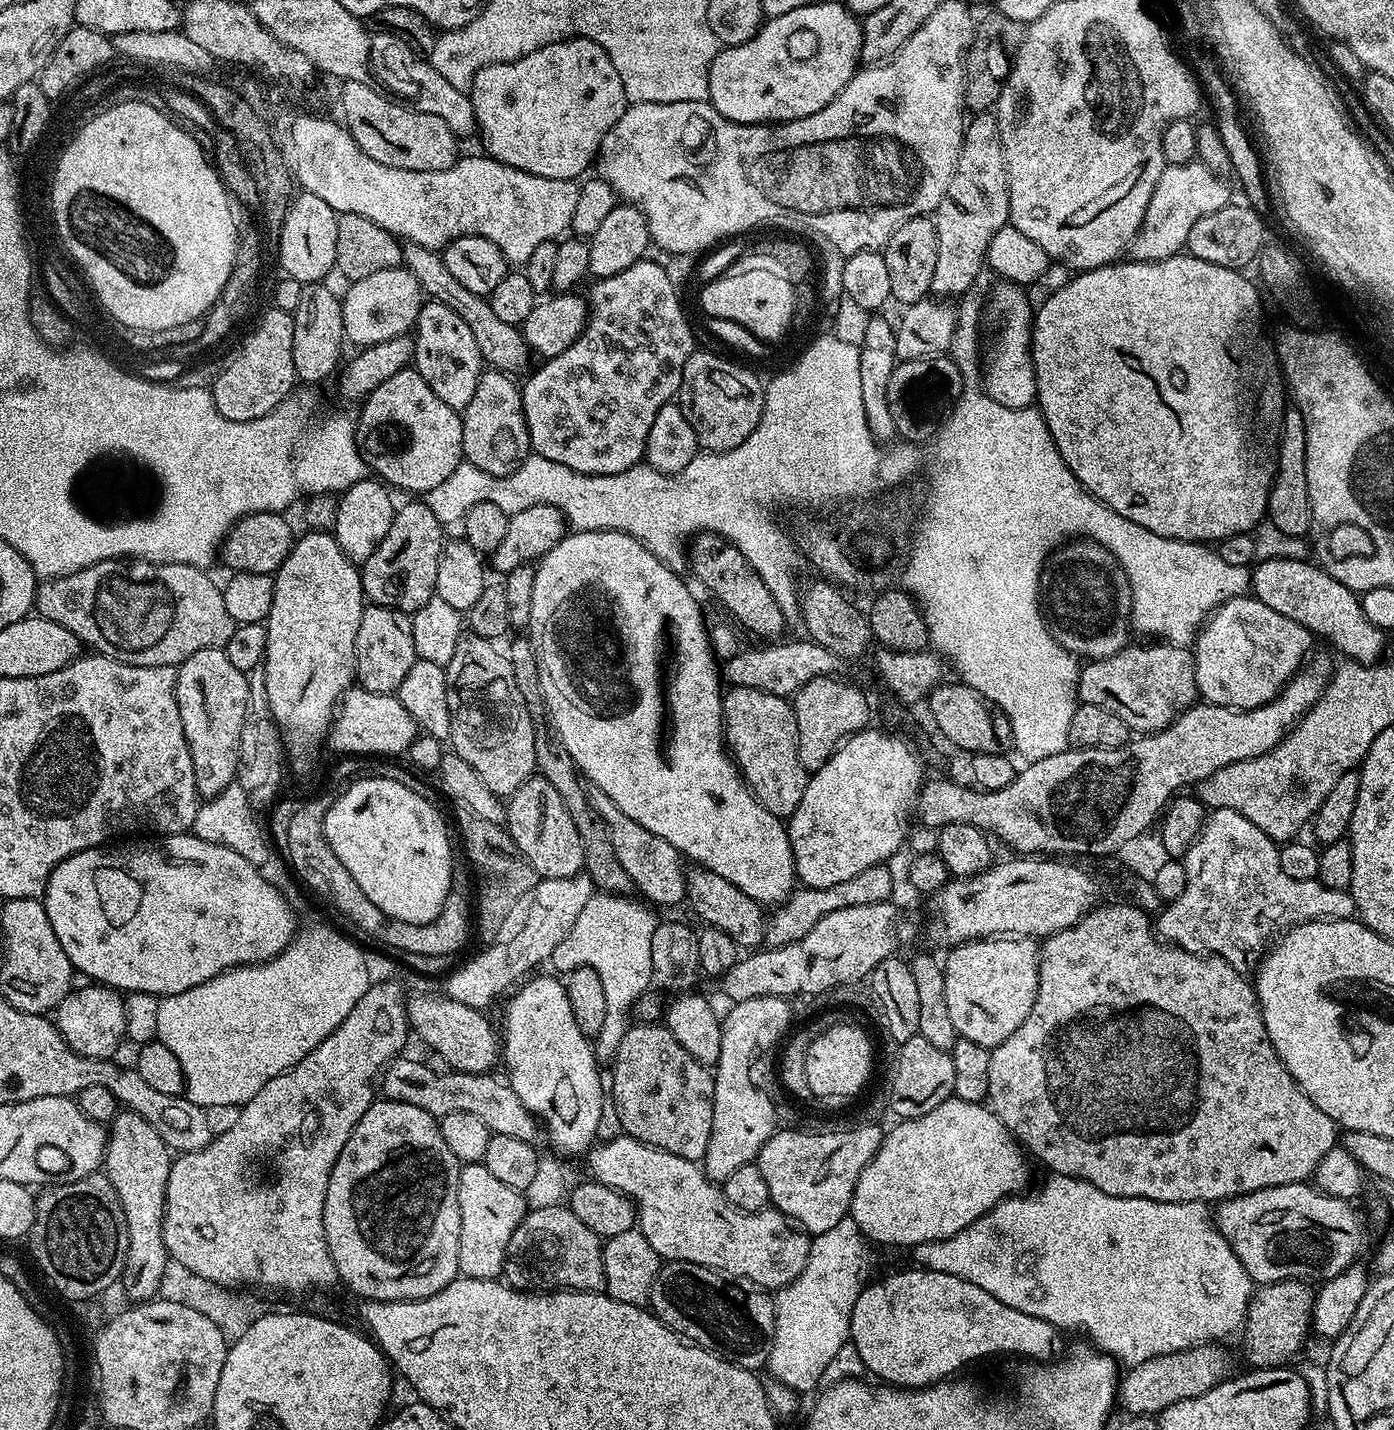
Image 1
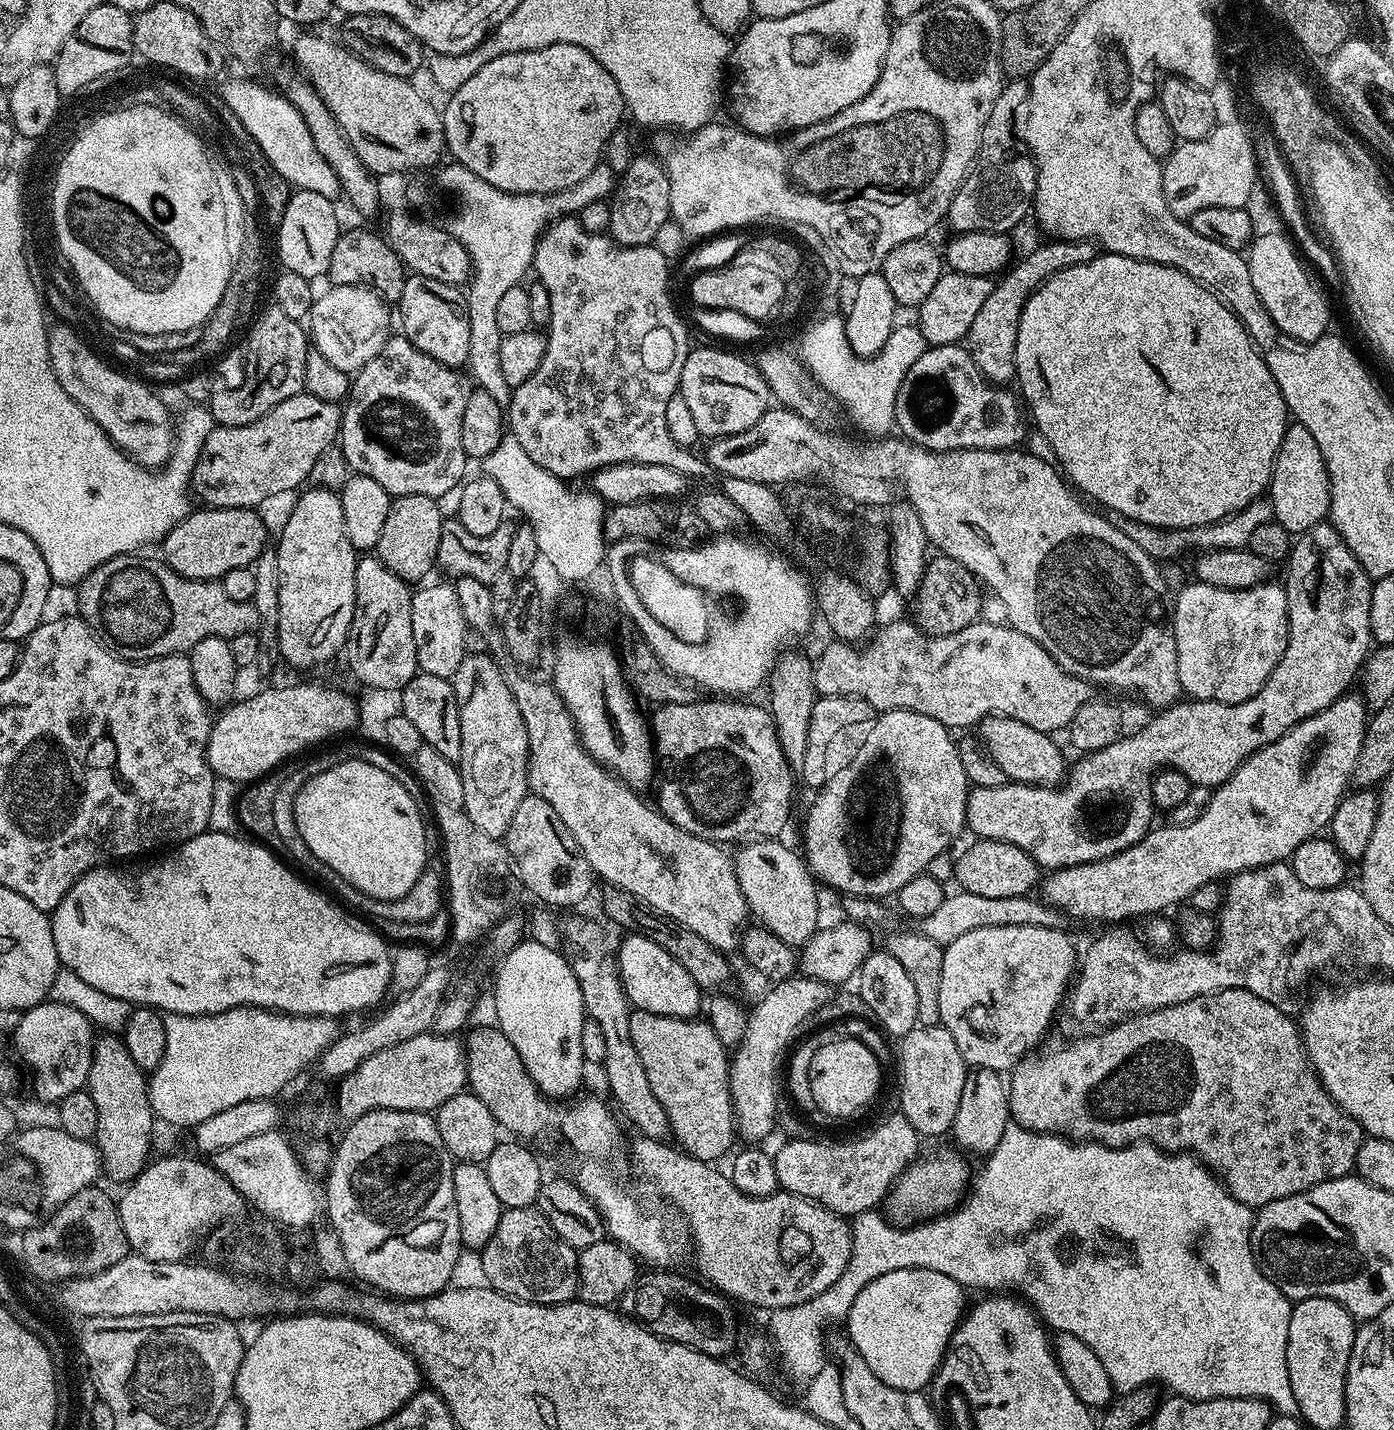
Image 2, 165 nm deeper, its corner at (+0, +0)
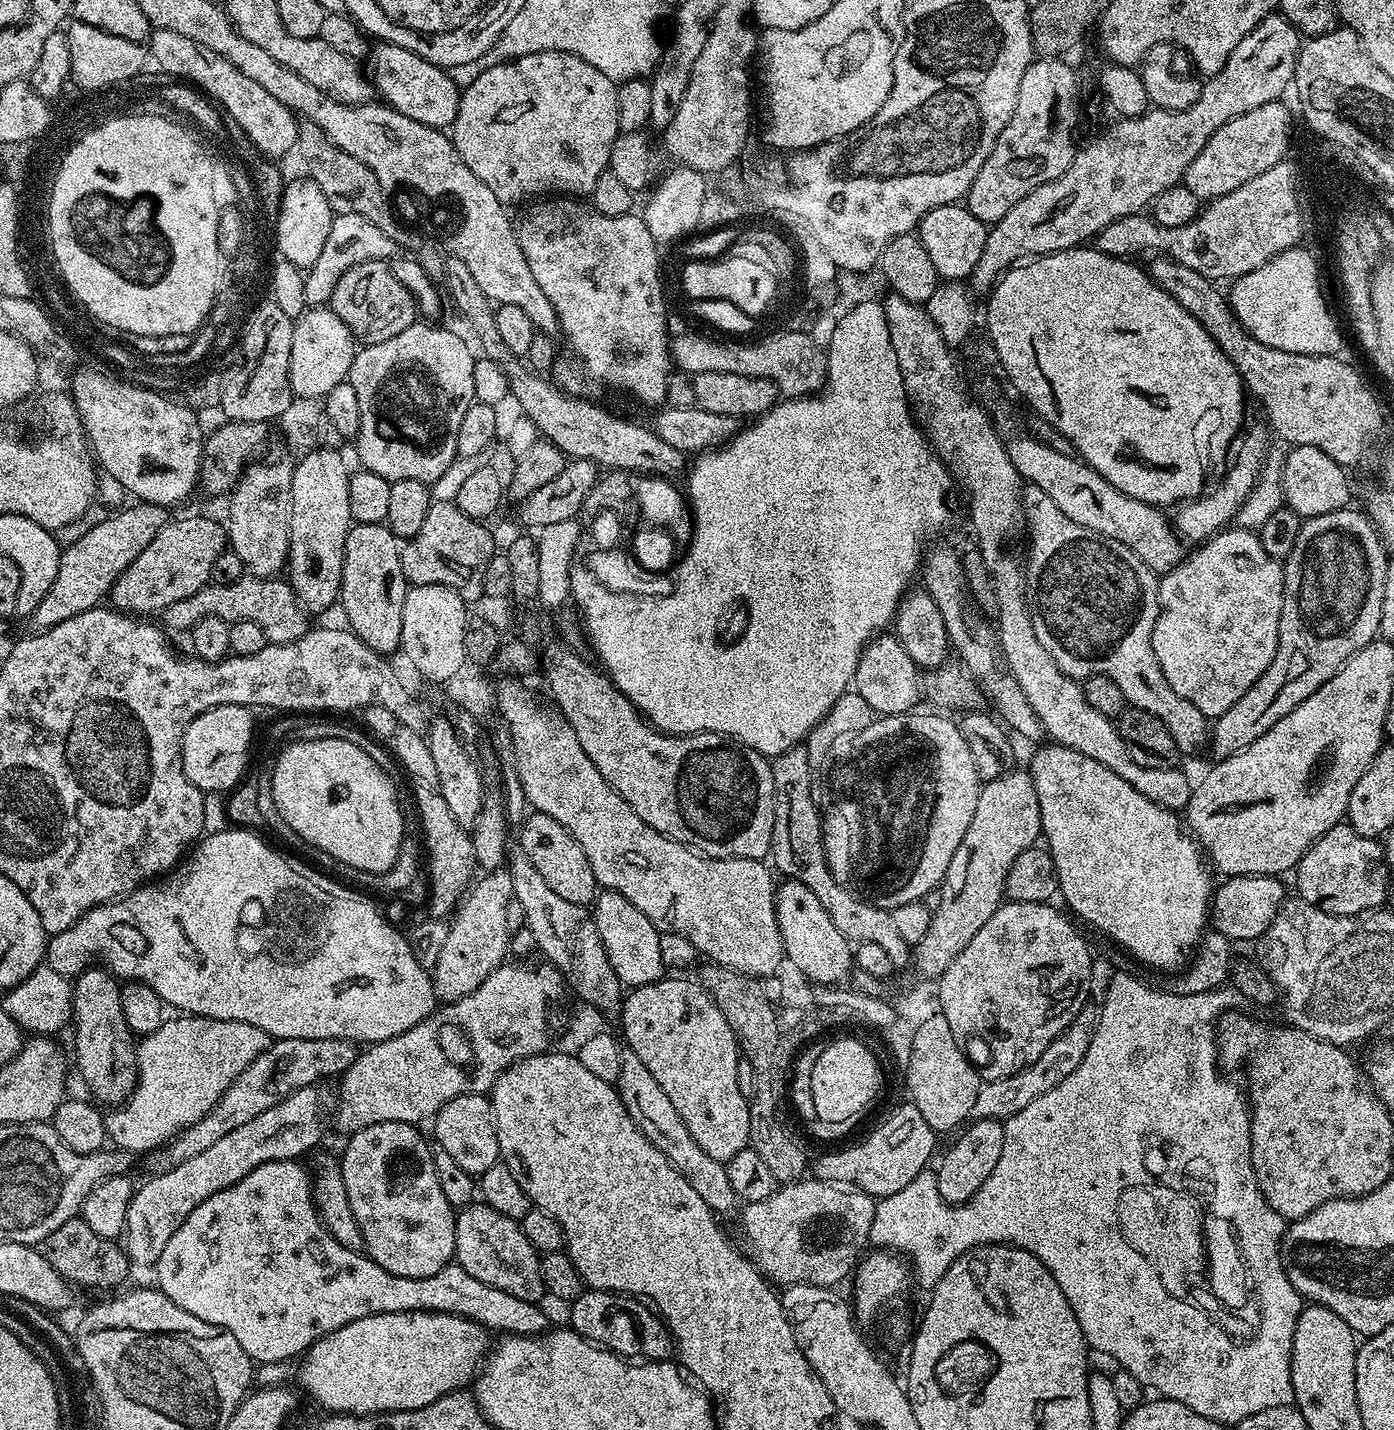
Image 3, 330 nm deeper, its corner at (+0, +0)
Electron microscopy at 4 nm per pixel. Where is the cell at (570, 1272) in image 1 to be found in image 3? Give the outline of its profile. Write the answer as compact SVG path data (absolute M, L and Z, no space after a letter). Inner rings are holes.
M473 1202L456 1212L456 1255L455 1263L478 1278L486 1286L498 1286L514 1298L533 1302L545 1295L544 1279L540 1273L541 1253L527 1240L521 1221L506 1214L498 1214L490 1205Z

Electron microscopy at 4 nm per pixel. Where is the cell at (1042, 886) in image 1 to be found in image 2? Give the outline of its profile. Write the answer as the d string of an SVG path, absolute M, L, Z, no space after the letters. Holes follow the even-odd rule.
M1345 694L1338 697L1329 708L1314 714L1310 718L1306 718L1302 722L1298 722L1298 726L1294 726L1289 732L1282 734L1282 738L1278 738L1278 742L1270 742L1270 746L1258 750L1253 756L1244 760L1242 766L1238 766L1235 774L1209 795L1206 806L1200 811L1200 816L1194 818L1194 822L1189 824L1169 823L1167 825L1168 828L1153 827L1137 844L1116 853L1115 856L1107 856L1105 860L1095 860L1089 864L1055 869L1051 874L1043 877L1043 899L1047 903L1053 904L1060 912L1063 912L1065 917L1072 919L1073 916L1076 920L1105 920L1105 925L1112 926L1117 922L1132 922L1128 920L1134 919L1135 916L1148 918L1153 914L1163 913L1165 911L1163 908L1175 909L1177 906L1191 901L1194 890L1198 890L1198 886L1214 884L1223 881L1227 877L1235 876L1238 872L1248 872L1252 868L1264 868L1267 864L1278 864L1287 861L1294 854L1294 850L1298 850L1298 846L1302 846L1302 842L1321 835L1327 829L1328 823L1334 818L1334 810L1340 804L1340 799L1346 795L1346 789L1349 787L1354 774L1354 762L1358 758L1358 750L1362 750L1362 738L1364 737L1364 731L1368 725L1368 717L1370 715L1363 695L1352 695Z

